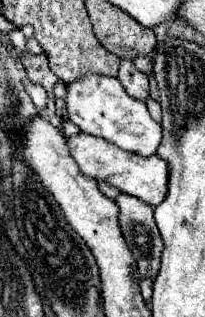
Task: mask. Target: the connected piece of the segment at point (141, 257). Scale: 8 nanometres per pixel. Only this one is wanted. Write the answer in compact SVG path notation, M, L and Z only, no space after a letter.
M119 194L115 198L115 204L119 206L119 222L125 242L137 262L139 280L147 278L155 282L163 252L163 240L157 232L153 206L127 194Z

